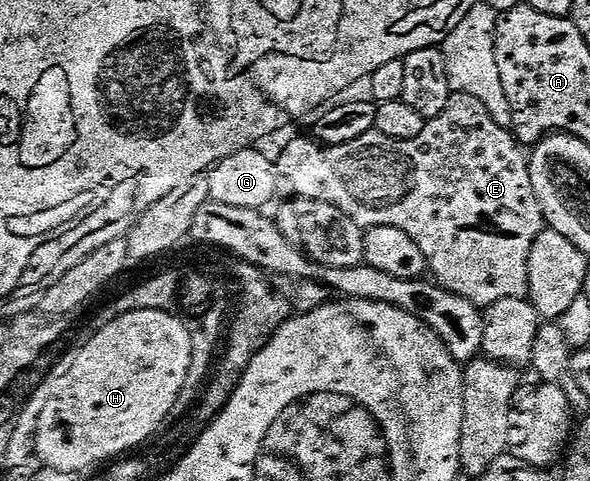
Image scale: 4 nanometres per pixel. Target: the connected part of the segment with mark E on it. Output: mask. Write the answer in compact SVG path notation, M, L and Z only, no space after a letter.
M454 93L451 94L448 105L444 105L444 113L440 113L434 119L427 119L420 137L412 137L412 141L392 141L392 137L384 137L384 133L375 130L364 133L364 137L356 137L356 141L348 141L344 145L332 145L331 147L310 137L294 139L279 153L278 159L276 155L276 174L278 186L283 192L287 191L285 193L287 196L330 203L348 217L352 217L352 221L356 221L358 226L363 229L395 227L408 233L408 237L412 237L412 241L416 241L416 245L420 245L420 253L424 253L427 268L432 275L434 271L433 278L441 286L445 287L447 291L464 297L475 307L485 309L501 299L515 298L523 290L530 247L544 229L540 203L536 199L536 193L533 192L532 177L529 176L528 159L524 153L522 156L521 150L523 151L523 148L513 134L507 128L496 125L492 113L488 113L488 109L484 109L484 101L476 101L476 97L471 95Z

